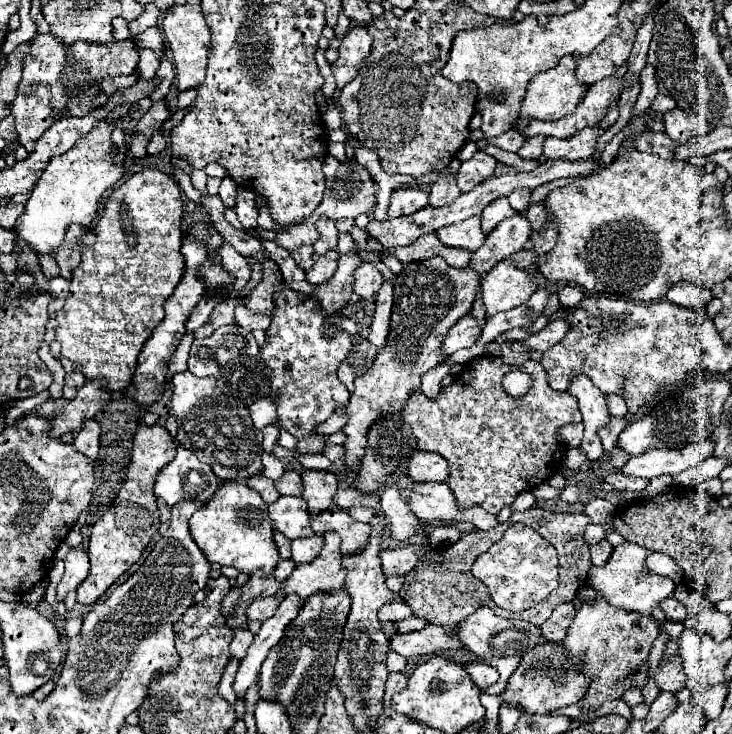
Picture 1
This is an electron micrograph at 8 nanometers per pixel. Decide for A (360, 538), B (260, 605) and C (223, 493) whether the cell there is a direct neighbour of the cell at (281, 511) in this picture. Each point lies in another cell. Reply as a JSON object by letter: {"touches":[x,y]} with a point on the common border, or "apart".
{"A":{"touches":[311,526]},"B":"apart","C":{"touches":[270,517]}}

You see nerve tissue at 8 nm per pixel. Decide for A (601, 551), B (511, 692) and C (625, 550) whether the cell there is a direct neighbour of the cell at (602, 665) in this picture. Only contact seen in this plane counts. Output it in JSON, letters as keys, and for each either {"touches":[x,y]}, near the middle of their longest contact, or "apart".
{"A":"apart","B":{"touches":[588,682]},"C":{"touches":[620,607]}}

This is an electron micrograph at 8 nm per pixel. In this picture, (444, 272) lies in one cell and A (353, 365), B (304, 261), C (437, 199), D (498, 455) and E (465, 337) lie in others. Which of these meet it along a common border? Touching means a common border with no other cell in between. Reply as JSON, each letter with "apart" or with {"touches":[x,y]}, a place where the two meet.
{"A":{"touches":[364,371]},"B":"apart","C":"apart","D":{"touches":[407,399]},"E":{"touches":[447,334]}}

